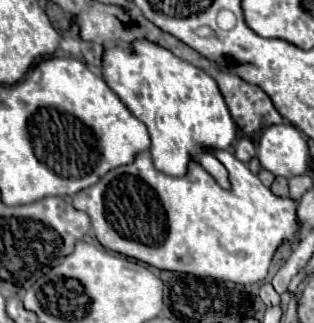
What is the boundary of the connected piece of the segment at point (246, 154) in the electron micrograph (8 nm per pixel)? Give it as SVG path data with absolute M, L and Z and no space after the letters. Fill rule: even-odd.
M242 137L236 141L236 157L242 161L242 163L248 163L254 155L256 155L256 149L254 149L254 143L248 139L248 137Z

